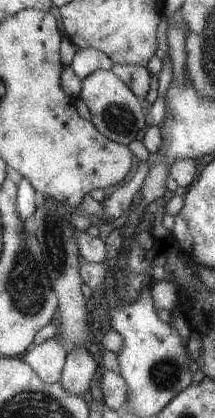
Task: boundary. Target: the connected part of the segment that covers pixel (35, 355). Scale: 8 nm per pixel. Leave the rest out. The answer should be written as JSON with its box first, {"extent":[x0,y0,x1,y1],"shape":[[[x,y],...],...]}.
{"extent":[23,337,67,384],"shape":[[[56,337],[48,338],[40,345],[32,345],[23,355],[30,367],[47,384],[60,381],[61,373],[67,358],[65,345]]]}

